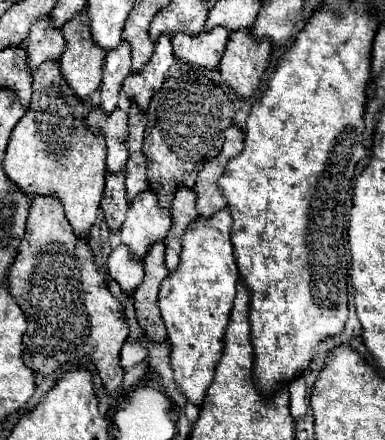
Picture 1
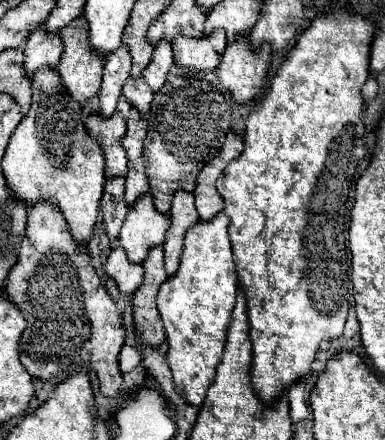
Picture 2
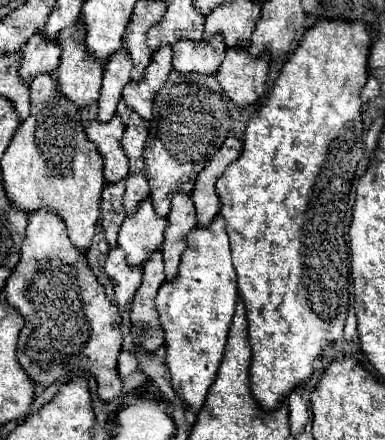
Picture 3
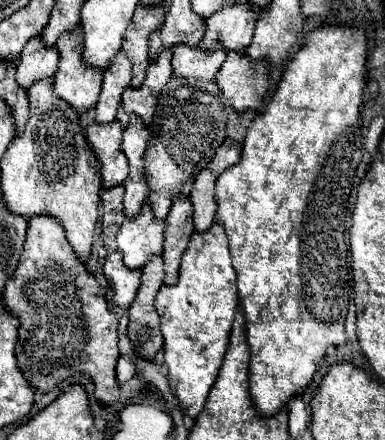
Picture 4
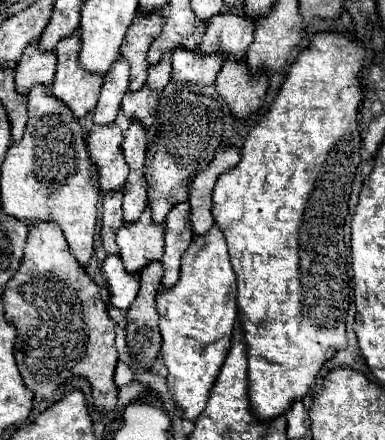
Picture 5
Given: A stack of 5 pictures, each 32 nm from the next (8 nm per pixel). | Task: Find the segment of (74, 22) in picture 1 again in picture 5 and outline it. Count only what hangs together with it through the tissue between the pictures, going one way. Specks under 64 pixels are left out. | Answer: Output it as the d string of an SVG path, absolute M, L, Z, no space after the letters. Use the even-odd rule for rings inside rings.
M72 32L68 38L56 44L58 68L52 82L52 94L62 100L76 118L94 110L102 88L102 76L92 76L76 64L76 52L80 52L80 32Z

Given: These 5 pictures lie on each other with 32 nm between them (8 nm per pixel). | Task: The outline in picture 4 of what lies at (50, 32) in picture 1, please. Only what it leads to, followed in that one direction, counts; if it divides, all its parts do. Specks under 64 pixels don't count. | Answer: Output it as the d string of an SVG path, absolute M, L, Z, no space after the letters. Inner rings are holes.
M34 36L28 40L20 54L20 64L16 72L16 80L20 86L30 88L34 80L40 78L54 78L54 72L58 68L58 48L44 48L42 36Z

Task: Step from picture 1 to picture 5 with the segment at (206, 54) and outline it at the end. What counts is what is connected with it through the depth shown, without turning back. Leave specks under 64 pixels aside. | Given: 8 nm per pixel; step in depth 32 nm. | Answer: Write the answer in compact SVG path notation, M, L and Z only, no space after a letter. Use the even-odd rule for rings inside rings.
M176 48L172 52L172 80L214 84L222 64L224 56L220 56L218 52L212 56L204 56L200 54L200 50L192 52L188 48Z

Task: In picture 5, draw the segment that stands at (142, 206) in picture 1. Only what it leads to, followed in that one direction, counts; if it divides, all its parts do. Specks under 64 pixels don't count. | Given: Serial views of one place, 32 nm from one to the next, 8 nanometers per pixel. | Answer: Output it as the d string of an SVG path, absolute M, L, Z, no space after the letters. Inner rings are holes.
M148 208L142 212L142 216L136 222L124 222L120 232L116 232L116 244L120 246L120 256L128 272L136 274L152 260L160 260L164 252L164 224L156 224L152 220L152 214Z

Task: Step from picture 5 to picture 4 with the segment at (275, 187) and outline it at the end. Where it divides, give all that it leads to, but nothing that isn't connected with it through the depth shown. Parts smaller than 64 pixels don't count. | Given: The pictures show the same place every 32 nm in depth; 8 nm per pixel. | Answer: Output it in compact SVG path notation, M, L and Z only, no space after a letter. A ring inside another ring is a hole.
M324 24L312 32L308 32L304 46L296 52L296 56L286 64L286 70L278 82L278 88L274 90L272 100L268 106L260 112L258 118L254 118L248 126L248 134L242 142L242 158L238 164L232 164L226 168L226 172L216 180L216 202L218 202L218 214L216 218L222 220L224 230L230 240L230 254L232 264L238 274L238 288L240 288L240 302L244 306L244 318L246 318L246 336L250 344L250 396L254 400L254 406L260 414L272 416L282 406L288 404L288 400L296 394L302 394L302 390L310 384L312 376L316 374L316 362L320 362L330 346L344 344L344 320L350 304L350 252L348 252L348 196L352 190L352 180L356 176L356 168L362 158L362 124L360 124L360 106L362 106L362 90L366 86L364 72L366 72L366 46L368 38L366 34L356 26L344 26L344 24Z

